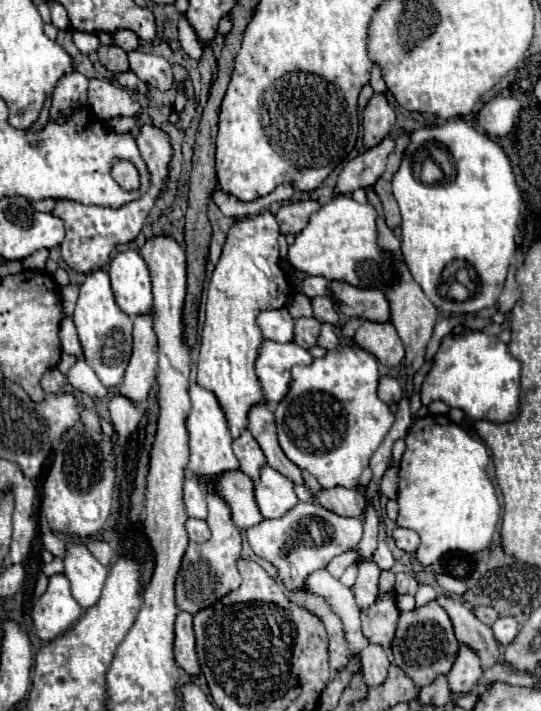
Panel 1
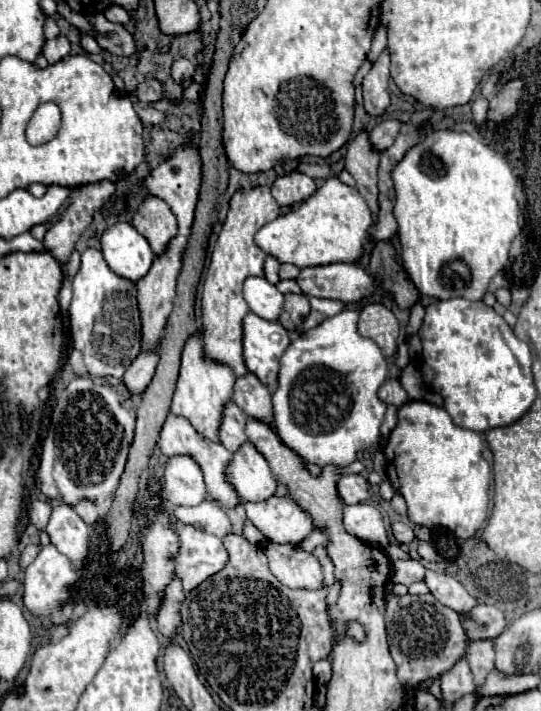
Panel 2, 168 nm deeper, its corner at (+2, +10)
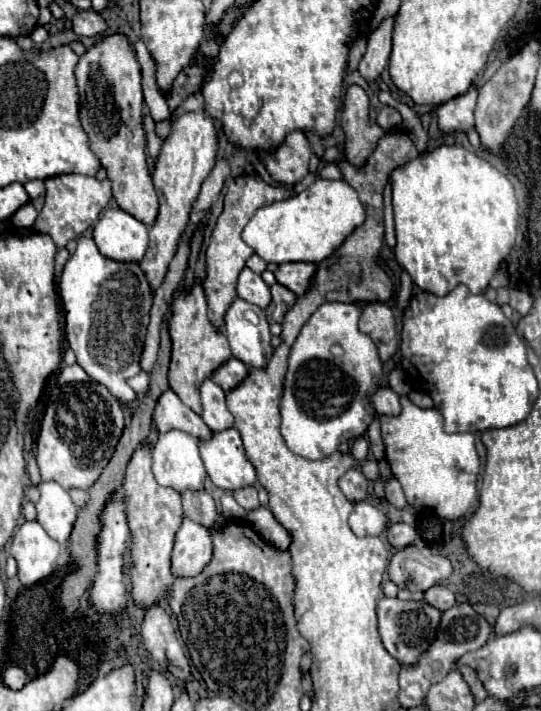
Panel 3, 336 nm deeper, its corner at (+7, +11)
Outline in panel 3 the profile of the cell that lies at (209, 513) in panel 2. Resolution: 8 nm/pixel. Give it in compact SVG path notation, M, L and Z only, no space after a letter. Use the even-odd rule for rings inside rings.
M204 490L184 492L182 506L184 506L184 516L190 518L192 522L202 524L204 528L222 528L226 524L226 518L218 512L214 498Z

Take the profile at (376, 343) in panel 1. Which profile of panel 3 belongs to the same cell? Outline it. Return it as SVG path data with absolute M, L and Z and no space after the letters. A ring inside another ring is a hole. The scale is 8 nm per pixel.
M368 302L362 308L360 332L368 334L374 340L382 362L386 362L398 350L394 316L392 316L392 310L384 302Z

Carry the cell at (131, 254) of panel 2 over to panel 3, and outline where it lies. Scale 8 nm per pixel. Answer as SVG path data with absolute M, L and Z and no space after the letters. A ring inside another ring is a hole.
M120 208L106 210L94 226L94 242L104 258L140 262L148 248L148 228Z

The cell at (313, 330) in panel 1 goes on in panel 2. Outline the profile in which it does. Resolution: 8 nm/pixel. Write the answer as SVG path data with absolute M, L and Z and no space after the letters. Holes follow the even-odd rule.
M287 293L279 323L291 331L297 325L301 325L307 315L309 315L309 297L299 295L299 293Z

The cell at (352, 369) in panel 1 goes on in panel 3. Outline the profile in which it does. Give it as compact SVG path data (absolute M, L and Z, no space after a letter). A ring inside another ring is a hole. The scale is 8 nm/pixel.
M342 302L322 304L302 326L296 342L290 348L288 372L280 396L280 414L282 414L280 432L282 438L286 440L286 446L302 458L320 460L334 454L342 442L360 438L376 416L370 404L370 396L380 386L382 362L378 358L376 344L358 330L358 318L360 318L360 308L356 304L342 304ZM332 346L340 346L342 354L336 356L332 352Z

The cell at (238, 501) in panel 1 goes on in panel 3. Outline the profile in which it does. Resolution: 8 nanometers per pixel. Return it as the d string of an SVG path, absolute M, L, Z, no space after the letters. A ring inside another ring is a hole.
M172 390L160 396L154 410L154 424L160 434L166 434L170 430L182 430L194 436L196 440L212 438L212 430L204 424L204 420L198 414L194 414L188 406L184 406Z

